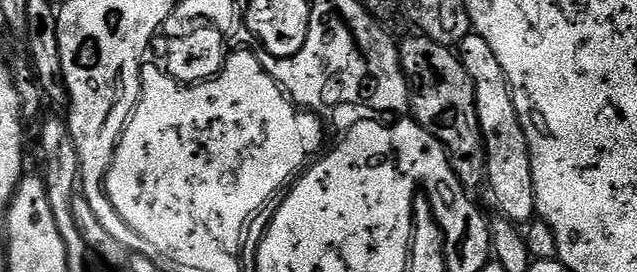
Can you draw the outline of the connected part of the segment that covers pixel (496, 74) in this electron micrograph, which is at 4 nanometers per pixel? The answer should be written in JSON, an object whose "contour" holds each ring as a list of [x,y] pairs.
{"contour":[[[482,33],[466,35],[457,44],[457,54],[465,73],[469,73],[475,86],[477,117],[479,128],[483,131],[483,151],[487,155],[486,190],[491,190],[491,195],[499,206],[498,214],[504,215],[516,225],[530,224],[536,214],[529,141],[525,137],[525,129],[521,129],[505,69],[501,69],[501,61],[497,61],[489,41],[485,41]]]}

